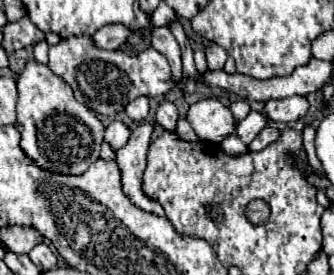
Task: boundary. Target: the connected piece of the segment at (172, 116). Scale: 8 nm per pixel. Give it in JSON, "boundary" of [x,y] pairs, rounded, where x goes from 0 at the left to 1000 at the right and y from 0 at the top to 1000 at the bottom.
{"boundary":[[[515,367],[473,375],[473,389],[467,389],[473,455],[485,455],[497,476],[521,476],[527,469],[527,433],[533,433],[533,404],[527,404],[527,382]]]}

